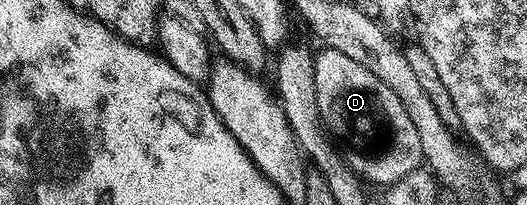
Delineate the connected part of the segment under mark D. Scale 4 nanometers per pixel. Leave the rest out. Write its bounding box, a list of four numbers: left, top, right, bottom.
[314,47,424,186]

